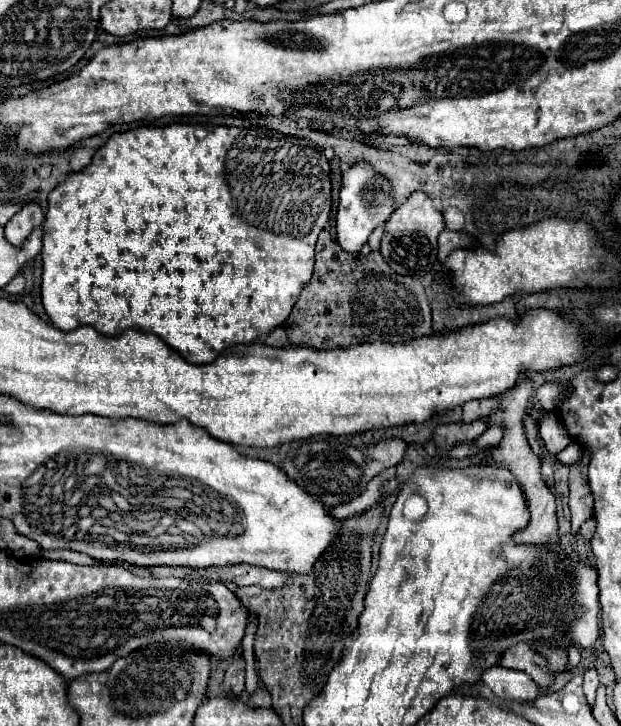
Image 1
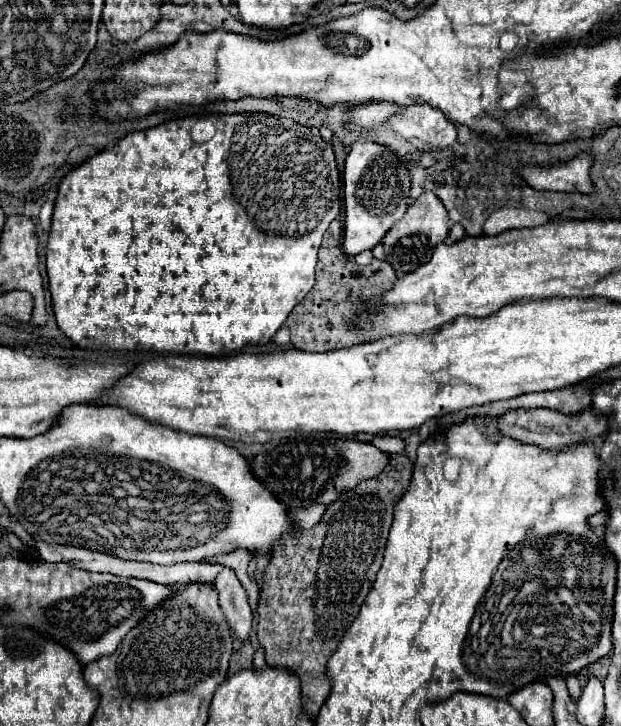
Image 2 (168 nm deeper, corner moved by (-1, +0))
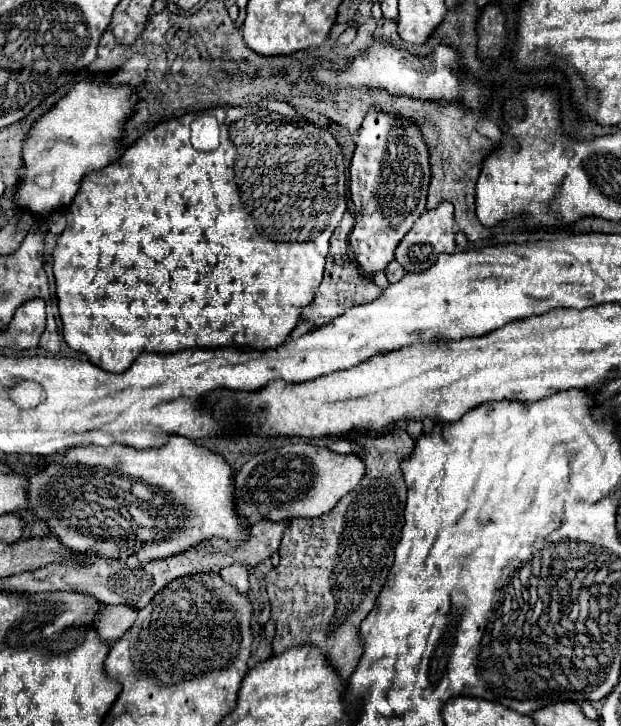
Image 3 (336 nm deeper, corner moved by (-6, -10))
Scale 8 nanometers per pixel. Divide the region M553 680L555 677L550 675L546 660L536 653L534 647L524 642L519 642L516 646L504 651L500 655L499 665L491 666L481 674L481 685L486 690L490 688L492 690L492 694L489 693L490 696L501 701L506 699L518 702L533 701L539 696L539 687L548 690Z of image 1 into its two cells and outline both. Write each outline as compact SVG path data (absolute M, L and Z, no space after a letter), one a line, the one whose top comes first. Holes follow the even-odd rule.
M519 642L500 655L499 665L506 669L520 670L528 674L543 690L553 684L555 677L549 673L546 660L536 653L534 647Z
M500 665L491 666L481 674L481 685L492 690L492 698L518 702L533 701L539 696L539 685L520 670L506 669Z

